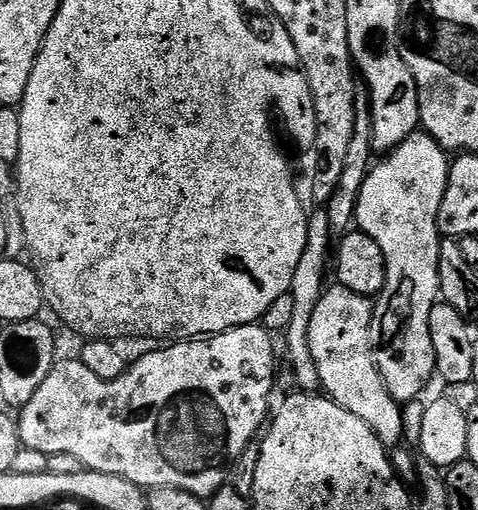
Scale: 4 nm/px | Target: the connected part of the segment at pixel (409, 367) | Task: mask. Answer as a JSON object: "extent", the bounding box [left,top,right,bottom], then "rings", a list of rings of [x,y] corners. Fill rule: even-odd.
{"extent":[354,131,450,403],"rings":[[[417,131],[379,160],[369,168],[362,183],[354,225],[382,247],[384,256],[386,283],[375,298],[370,319],[372,358],[382,375],[386,391],[396,401],[407,403],[417,400],[420,392],[436,377],[434,343],[430,343],[430,311],[441,300],[438,259],[442,238],[438,227],[438,207],[442,207],[442,195],[446,195],[450,157],[430,134]]]}

